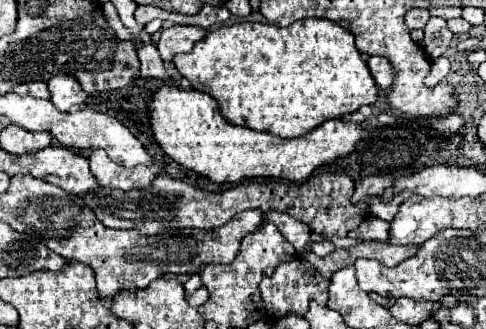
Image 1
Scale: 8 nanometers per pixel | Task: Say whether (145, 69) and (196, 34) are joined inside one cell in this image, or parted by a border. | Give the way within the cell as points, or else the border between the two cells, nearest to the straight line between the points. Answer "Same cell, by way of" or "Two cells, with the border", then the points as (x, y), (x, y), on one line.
Two cells, with the border (155, 44), (158, 48), (158, 51), (160, 52), (160, 57), (162, 57), (164, 62), (167, 64)

